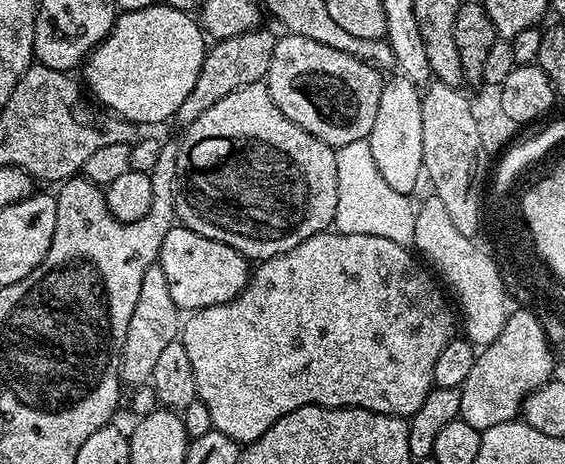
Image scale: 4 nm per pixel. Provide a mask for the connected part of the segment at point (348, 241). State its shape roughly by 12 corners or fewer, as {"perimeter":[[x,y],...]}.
{"perimeter":[[324,231],[181,340],[212,429],[404,419],[457,317],[408,246]]}

